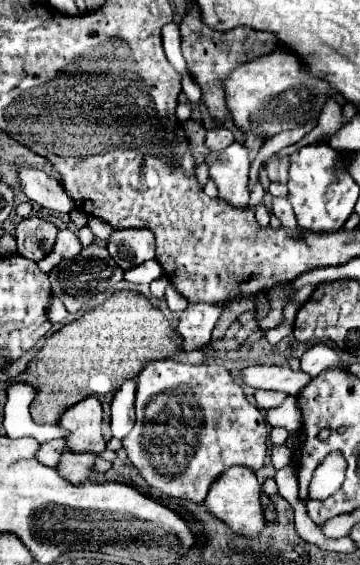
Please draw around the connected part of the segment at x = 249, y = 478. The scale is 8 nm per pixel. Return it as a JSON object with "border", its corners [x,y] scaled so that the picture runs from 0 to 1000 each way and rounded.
{"border":[[[636,828],[631,835],[619,835],[619,842],[608,842],[608,850],[597,850],[564,896],[603,920],[625,924],[647,945],[703,952],[736,935],[736,917],[731,917],[719,878],[725,878],[725,857],[714,853],[714,842],[692,828]]]}

